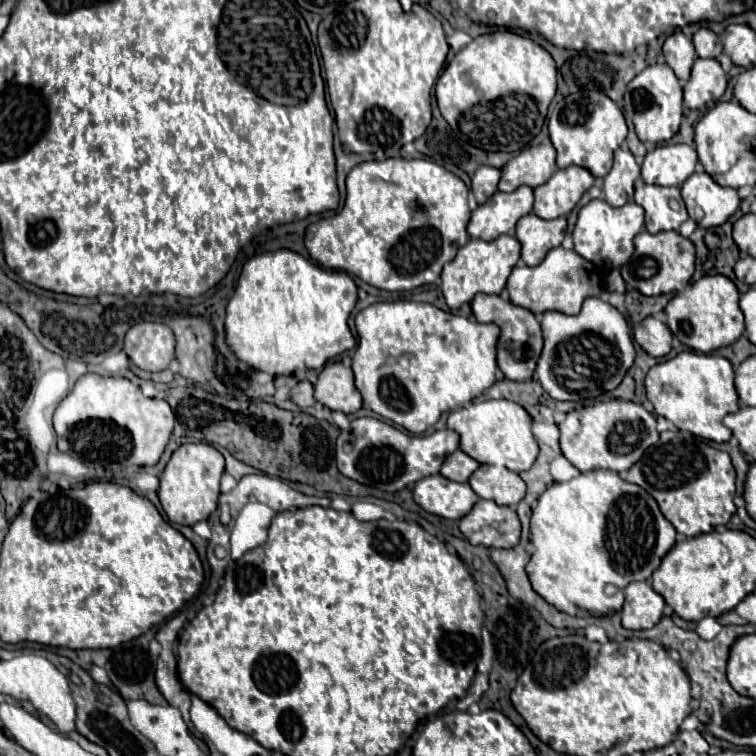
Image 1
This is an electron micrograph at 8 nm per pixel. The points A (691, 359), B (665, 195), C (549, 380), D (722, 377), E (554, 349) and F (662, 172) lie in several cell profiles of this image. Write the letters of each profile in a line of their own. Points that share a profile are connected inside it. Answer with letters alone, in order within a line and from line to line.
A D
B
C E
F

